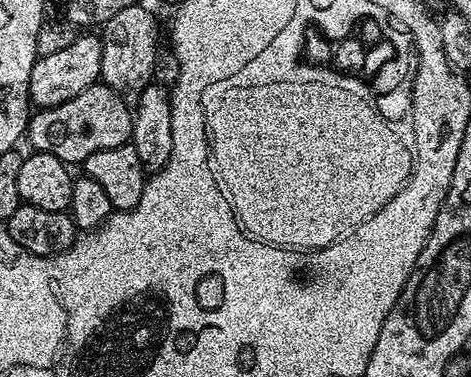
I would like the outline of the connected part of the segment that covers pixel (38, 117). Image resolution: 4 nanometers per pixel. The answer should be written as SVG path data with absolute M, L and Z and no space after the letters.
M96 83L81 91L81 95L69 99L69 103L32 112L25 137L28 142L31 140L30 148L34 152L48 153L75 167L89 159L93 151L109 151L109 147L128 144L132 116L133 109L128 102L117 96L108 85Z

